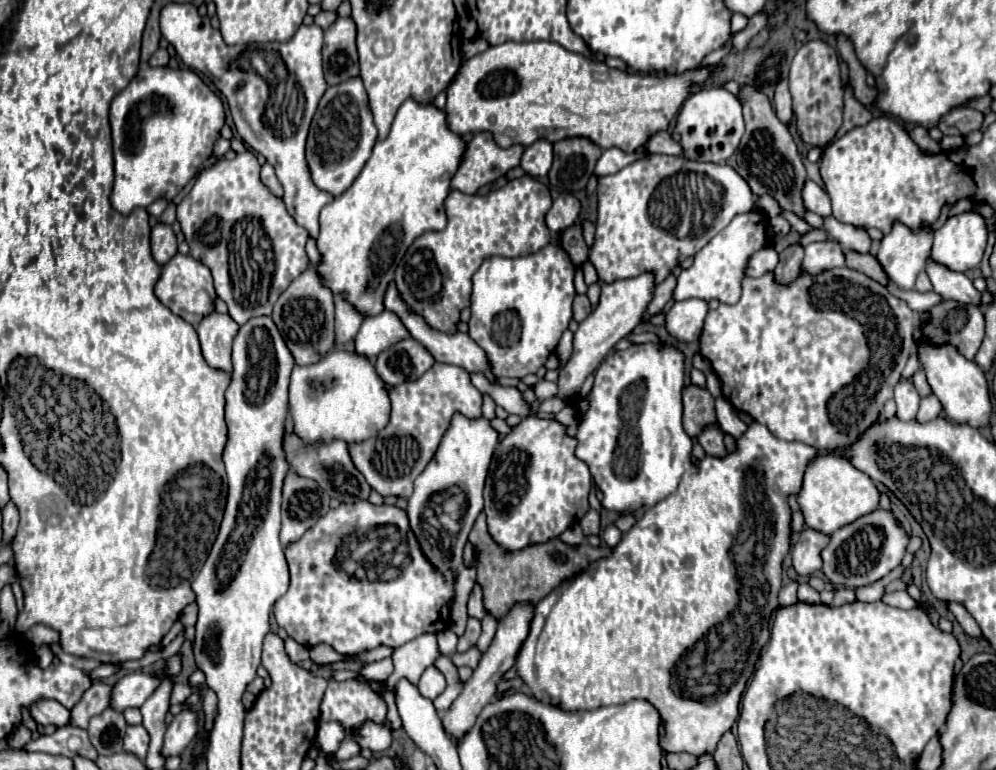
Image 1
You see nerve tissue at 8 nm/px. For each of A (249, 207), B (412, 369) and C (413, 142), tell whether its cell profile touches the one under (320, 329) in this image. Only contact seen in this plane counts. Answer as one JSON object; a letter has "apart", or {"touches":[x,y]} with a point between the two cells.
{"A":{"touches":[287,287]},"B":"apart","C":{"touches":[321,282]}}

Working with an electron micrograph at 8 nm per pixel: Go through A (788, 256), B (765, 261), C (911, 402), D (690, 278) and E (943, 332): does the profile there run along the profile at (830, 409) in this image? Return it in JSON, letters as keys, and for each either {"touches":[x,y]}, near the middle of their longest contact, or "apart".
{"A":{"touches":[783,284]},"B":{"touches":[758,276]},"C":{"touches":[895,387]},"D":{"touches":[740,293]},"E":{"touches":[913,331]}}

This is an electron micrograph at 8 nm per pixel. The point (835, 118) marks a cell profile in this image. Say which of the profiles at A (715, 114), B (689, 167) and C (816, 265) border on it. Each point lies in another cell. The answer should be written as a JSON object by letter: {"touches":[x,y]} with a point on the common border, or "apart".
{"A":"apart","B":"apart","C":"apart"}

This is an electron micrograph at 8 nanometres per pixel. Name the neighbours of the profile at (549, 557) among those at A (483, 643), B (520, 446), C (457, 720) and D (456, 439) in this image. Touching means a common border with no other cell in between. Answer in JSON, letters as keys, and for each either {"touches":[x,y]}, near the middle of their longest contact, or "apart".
{"A":{"touches":[492,615]},"B":{"touches":[504,548]},"C":{"touches":[513,607]},"D":{"touches":[473,525]}}

